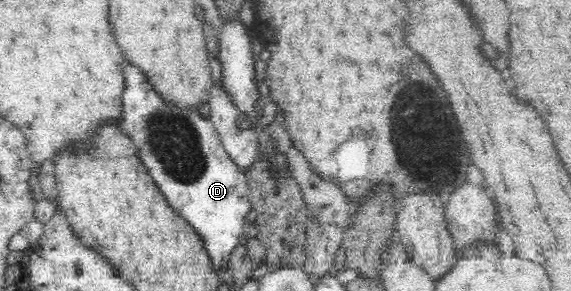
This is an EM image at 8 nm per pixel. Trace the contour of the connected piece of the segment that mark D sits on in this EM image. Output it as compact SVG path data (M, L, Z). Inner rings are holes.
M123 60L121 69L123 69L122 128L125 128L126 135L135 143L137 156L147 167L149 175L153 177L153 181L157 183L169 205L193 225L193 229L205 243L205 249L213 259L215 272L227 272L230 252L233 252L239 238L244 235L243 226L247 222L245 218L252 208L246 174L229 157L221 142L220 134L198 109L179 107L164 100L158 90L150 84L144 72L129 61Z

